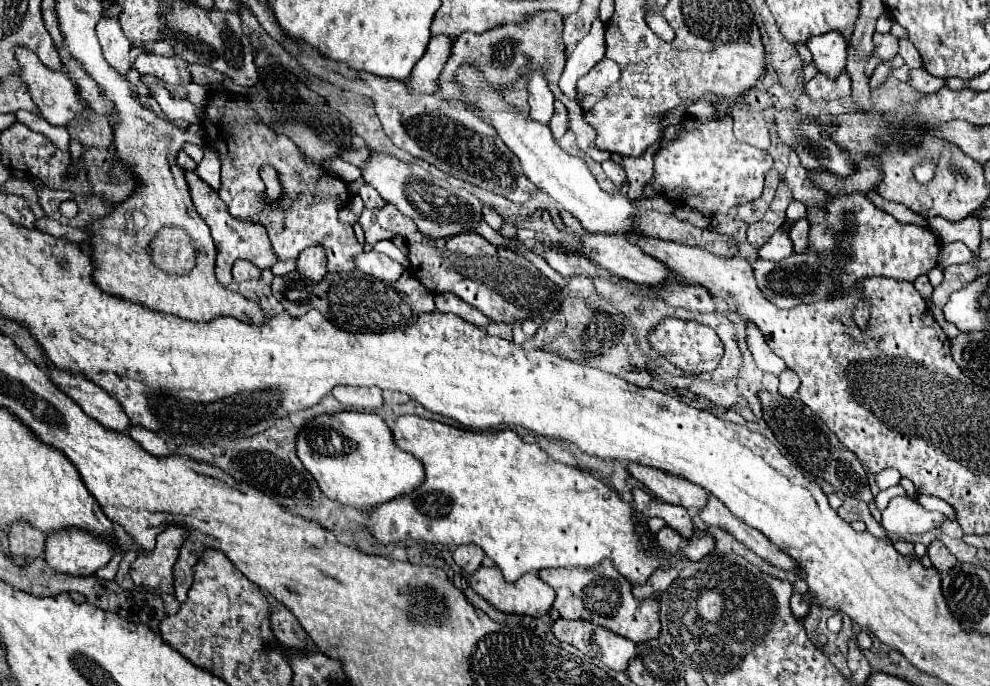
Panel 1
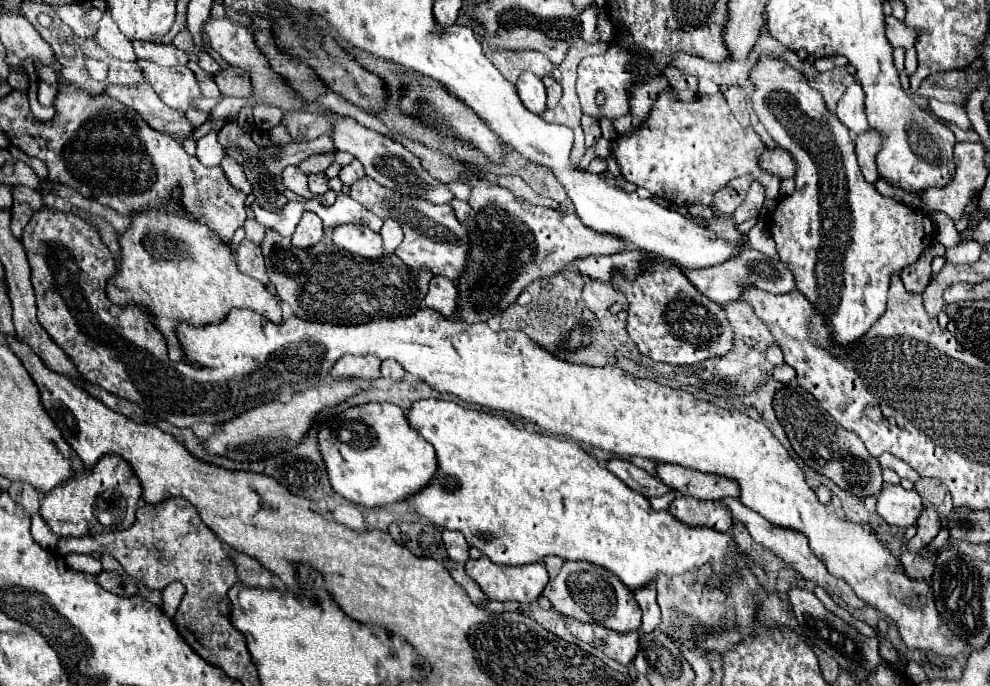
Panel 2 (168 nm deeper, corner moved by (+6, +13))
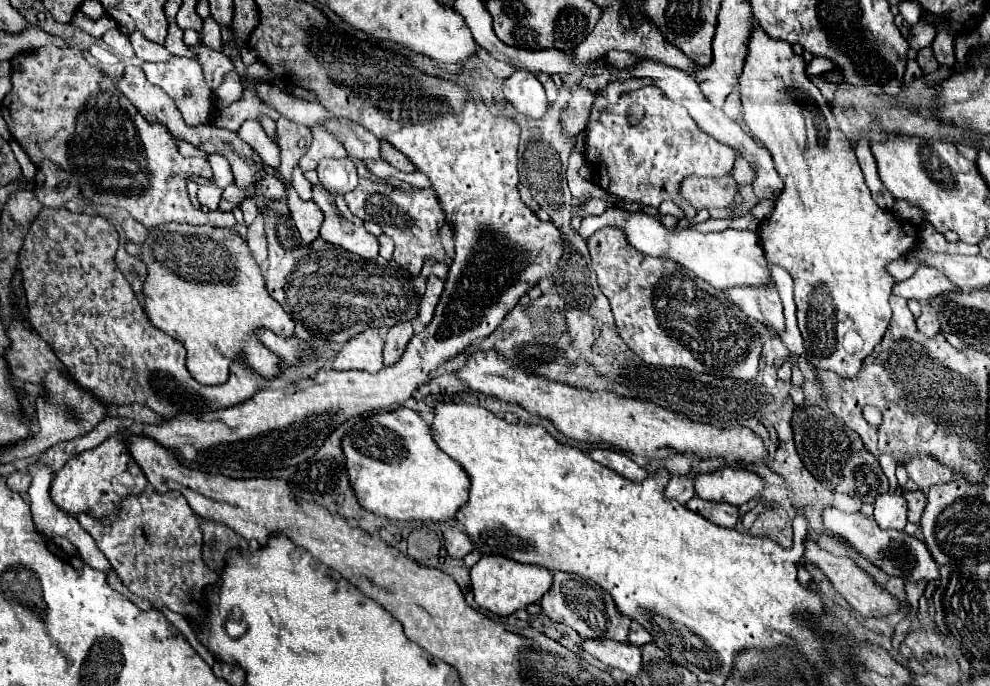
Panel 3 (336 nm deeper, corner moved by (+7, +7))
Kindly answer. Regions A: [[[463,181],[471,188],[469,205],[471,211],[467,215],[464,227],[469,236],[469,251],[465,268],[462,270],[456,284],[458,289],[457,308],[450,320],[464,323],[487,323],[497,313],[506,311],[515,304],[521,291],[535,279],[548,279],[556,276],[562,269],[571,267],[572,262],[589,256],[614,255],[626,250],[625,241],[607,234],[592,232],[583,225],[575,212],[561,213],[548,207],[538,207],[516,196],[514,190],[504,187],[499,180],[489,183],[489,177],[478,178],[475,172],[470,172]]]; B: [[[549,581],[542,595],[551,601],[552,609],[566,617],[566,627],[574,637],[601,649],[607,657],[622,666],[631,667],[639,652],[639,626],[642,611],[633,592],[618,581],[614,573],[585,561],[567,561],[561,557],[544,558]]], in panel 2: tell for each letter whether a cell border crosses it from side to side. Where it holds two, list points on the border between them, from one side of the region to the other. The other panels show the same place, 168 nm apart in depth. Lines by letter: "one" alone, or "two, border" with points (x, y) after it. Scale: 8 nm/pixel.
A: one
B: two, border (567, 621), (576, 619), (580, 622), (593, 622), (619, 632), (637, 631)

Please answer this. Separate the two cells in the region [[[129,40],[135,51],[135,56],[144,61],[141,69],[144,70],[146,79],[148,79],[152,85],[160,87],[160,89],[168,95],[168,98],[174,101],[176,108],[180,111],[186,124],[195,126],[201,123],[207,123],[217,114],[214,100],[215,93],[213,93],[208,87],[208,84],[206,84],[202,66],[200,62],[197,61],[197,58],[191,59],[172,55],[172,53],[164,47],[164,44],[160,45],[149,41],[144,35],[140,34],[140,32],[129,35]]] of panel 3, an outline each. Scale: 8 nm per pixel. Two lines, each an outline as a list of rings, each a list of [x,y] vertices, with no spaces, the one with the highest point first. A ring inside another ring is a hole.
[[[140,32],[129,35],[129,40],[135,51],[135,56],[144,62],[166,63],[167,60],[175,58],[175,55],[172,55],[172,53],[164,47],[164,44],[160,45],[149,41],[144,35],[140,34]]]
[[[175,56],[175,58],[167,60],[166,63],[144,62],[141,69],[144,70],[149,83],[160,87],[168,95],[168,98],[174,101],[176,108],[189,126],[207,123],[217,114],[214,100],[215,93],[206,84],[202,66],[197,58]]]

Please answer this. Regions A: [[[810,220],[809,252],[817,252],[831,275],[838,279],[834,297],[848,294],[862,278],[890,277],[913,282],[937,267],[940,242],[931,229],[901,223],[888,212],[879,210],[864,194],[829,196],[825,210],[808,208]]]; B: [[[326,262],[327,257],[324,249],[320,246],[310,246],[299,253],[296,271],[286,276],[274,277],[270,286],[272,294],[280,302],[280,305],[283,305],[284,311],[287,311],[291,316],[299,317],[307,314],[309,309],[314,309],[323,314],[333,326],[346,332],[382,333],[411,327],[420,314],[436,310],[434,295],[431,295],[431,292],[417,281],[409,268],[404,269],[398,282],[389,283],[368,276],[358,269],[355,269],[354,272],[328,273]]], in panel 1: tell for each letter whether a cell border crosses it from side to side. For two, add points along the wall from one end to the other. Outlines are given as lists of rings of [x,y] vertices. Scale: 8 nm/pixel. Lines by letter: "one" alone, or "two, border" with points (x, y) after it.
A: one
B: two, border (295, 271), (312, 282), (320, 281), (328, 273)

